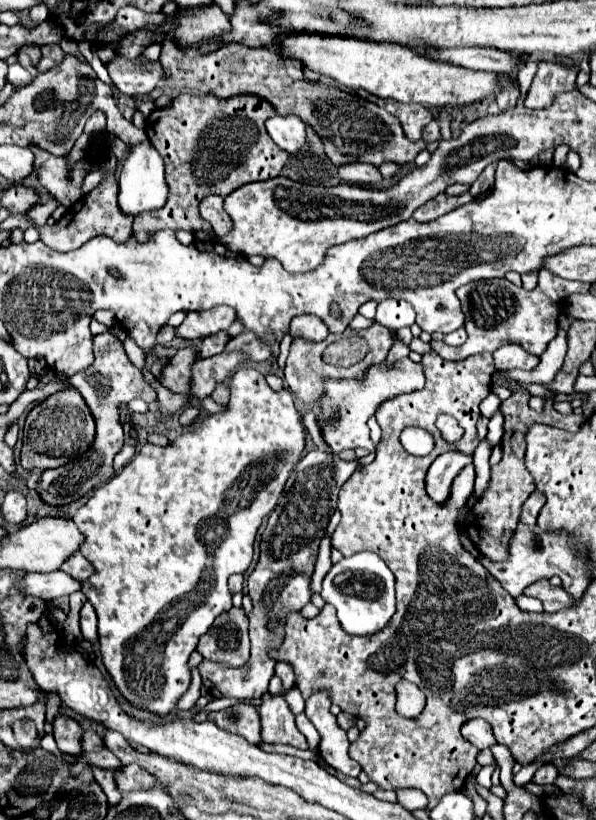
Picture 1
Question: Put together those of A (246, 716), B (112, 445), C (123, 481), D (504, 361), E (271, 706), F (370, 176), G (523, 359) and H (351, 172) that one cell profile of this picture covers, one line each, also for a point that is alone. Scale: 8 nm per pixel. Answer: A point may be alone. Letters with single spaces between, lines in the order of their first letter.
A
B
C
D G
E
F H

